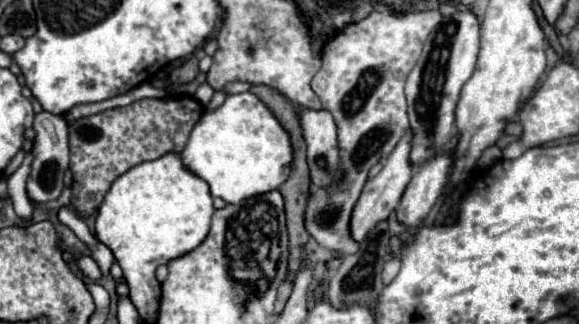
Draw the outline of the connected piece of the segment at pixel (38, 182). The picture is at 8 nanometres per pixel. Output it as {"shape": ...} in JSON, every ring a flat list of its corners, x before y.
{"shape":[[37,113,35,115,35,159,31,165,31,175,27,181,27,195,31,201,35,203,49,203,59,199,61,191,65,189,63,177,65,177,65,169,69,165,69,139,67,139,67,123,61,115,53,115,53,113]]}

